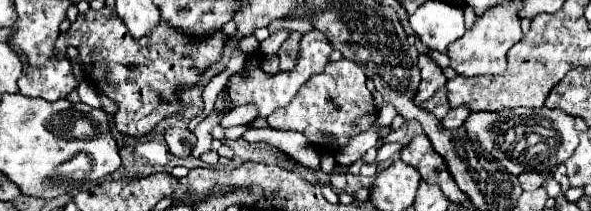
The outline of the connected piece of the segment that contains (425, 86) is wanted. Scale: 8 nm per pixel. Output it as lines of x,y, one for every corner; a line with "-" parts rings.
420,55
418,59
418,69
420,69
420,75
422,75
422,81
418,85
418,91
414,95
414,103
420,105
424,103
426,99
430,99
440,87
444,87
446,83
446,77
442,73
442,69
426,55

